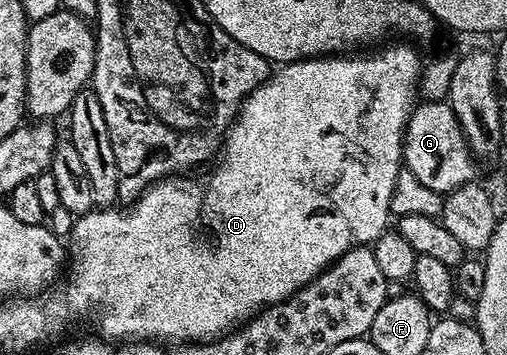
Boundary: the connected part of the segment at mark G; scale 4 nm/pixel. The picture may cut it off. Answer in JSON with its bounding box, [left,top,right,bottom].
[403,102,477,195]

